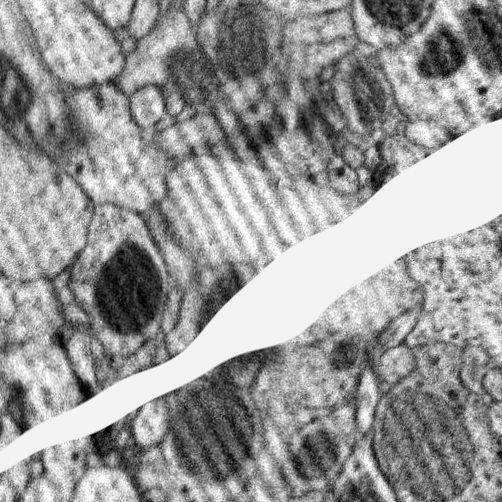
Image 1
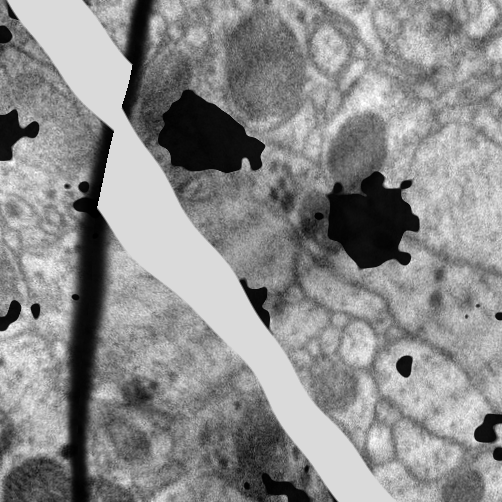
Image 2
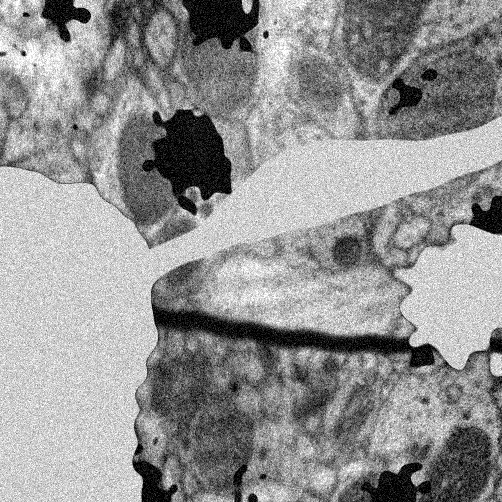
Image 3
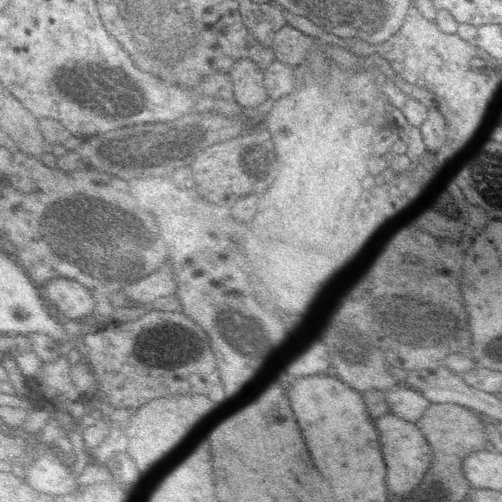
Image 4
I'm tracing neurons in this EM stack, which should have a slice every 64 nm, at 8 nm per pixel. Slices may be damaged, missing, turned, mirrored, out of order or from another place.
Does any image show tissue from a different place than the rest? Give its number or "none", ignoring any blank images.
none

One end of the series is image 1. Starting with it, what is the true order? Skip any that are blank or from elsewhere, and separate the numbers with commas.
1, 3, 2, 4

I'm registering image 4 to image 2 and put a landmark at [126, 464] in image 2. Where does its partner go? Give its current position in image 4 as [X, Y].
[455, 193]

